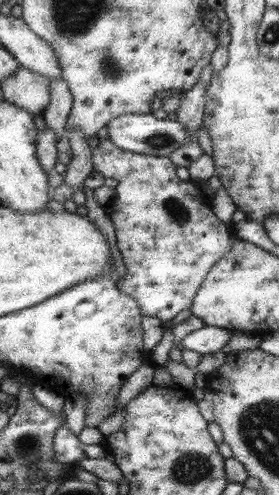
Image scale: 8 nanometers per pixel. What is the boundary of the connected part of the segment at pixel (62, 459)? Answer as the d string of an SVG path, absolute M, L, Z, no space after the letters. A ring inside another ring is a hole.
M65 420L57 427L53 437L53 451L55 452L54 460L58 464L71 465L82 459L113 459L113 456L101 447L88 447L78 441L78 437L71 435Z

